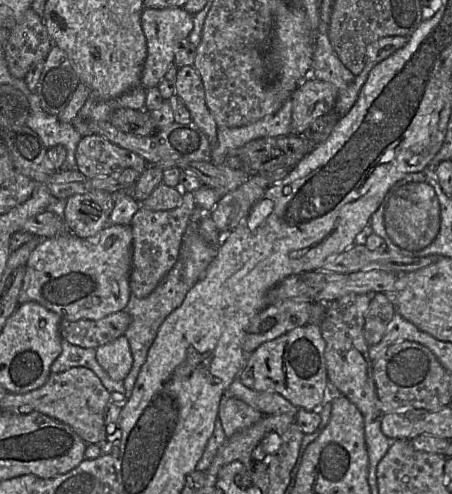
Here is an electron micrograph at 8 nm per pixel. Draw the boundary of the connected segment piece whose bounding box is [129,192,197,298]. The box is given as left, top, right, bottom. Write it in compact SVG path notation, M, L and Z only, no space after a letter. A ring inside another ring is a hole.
M183 192L182 203L173 210L153 211L140 207L133 215L130 226L133 234L132 263L130 271L131 293L145 298L162 282L180 256L183 237L197 208L194 193Z

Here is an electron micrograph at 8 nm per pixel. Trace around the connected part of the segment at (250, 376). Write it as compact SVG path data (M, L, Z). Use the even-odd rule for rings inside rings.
M321 324L295 328L260 345L249 355L238 378L251 389L280 394L299 409L318 410L325 401L325 390L329 381L325 347Z

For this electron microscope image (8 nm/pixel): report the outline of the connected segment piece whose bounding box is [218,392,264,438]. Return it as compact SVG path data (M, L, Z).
M226 392L220 402L218 418L221 420L226 438L252 426L263 416L260 411L242 400L226 395Z

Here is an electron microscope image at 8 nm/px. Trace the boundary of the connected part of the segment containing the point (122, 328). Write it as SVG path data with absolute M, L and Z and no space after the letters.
M125 311L111 313L98 320L69 321L61 319L60 334L63 339L73 345L97 348L123 336L130 322L131 316Z

